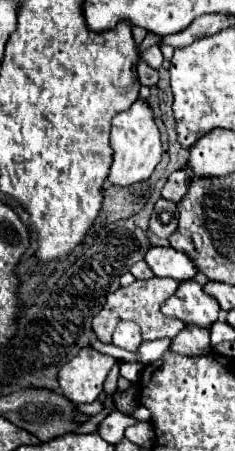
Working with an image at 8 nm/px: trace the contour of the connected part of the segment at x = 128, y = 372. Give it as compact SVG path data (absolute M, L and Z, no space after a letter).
M121 362L121 376L127 378L131 384L139 384L141 370L143 370L143 366L137 362Z

